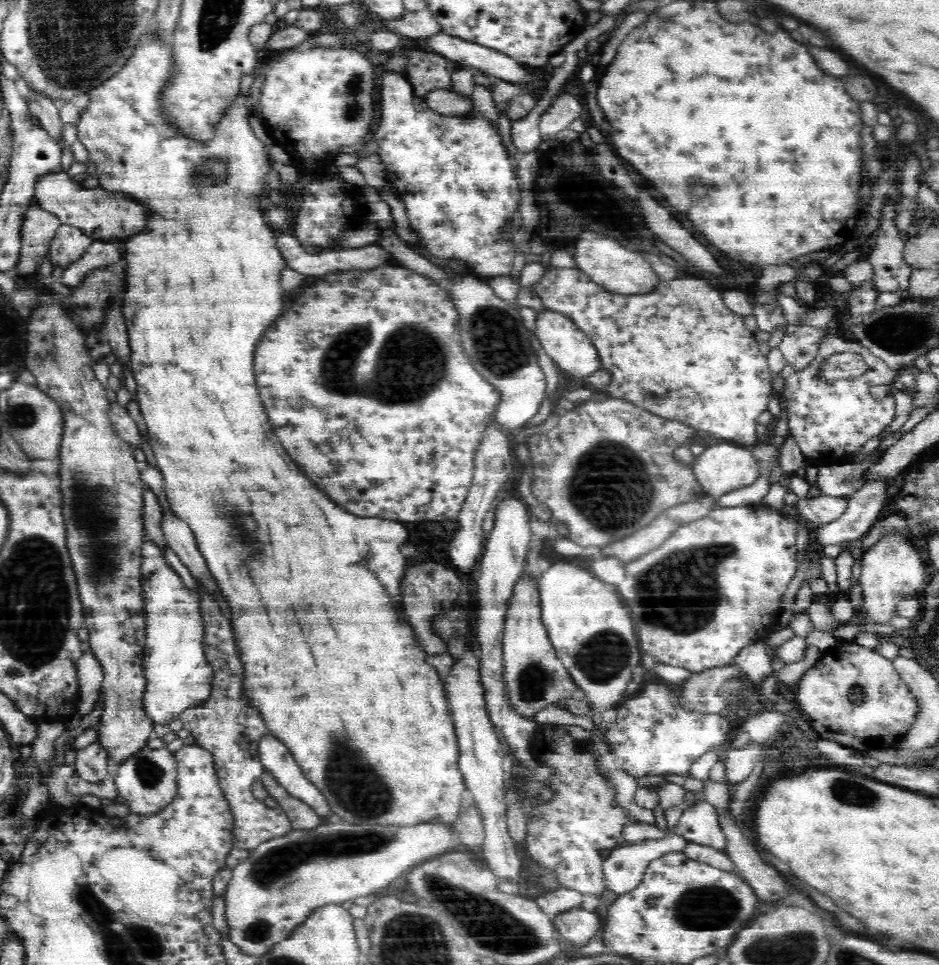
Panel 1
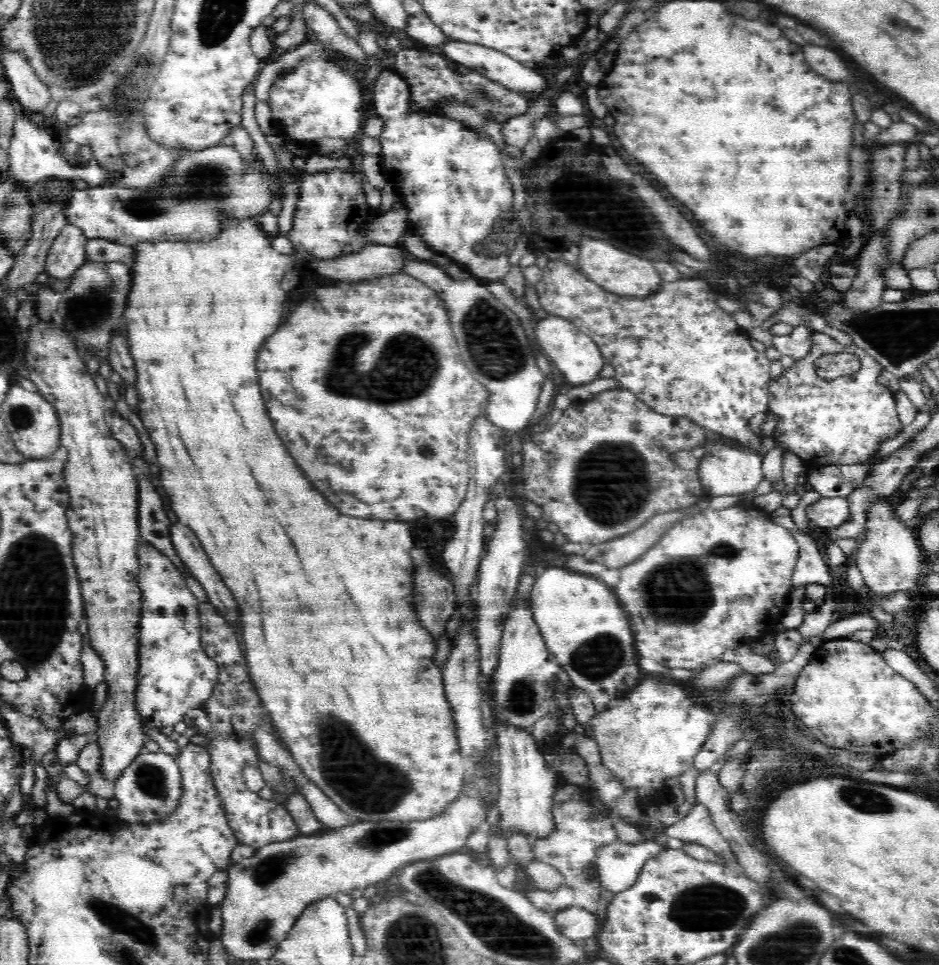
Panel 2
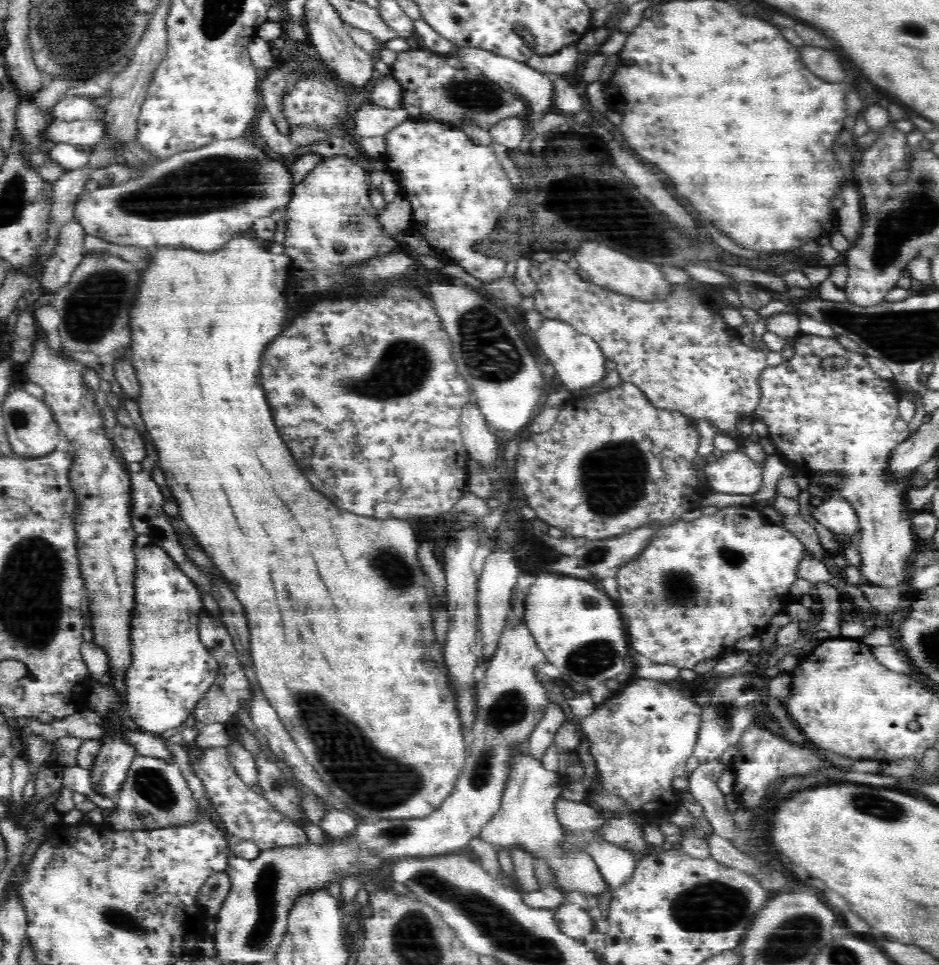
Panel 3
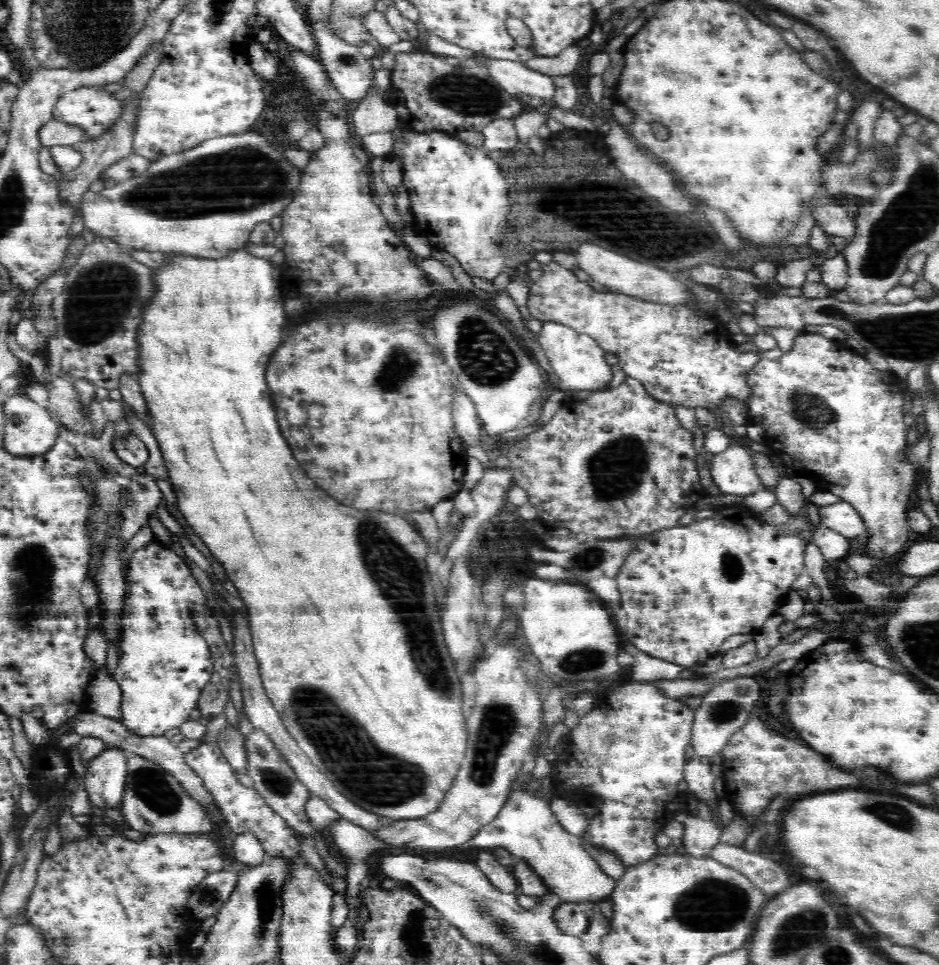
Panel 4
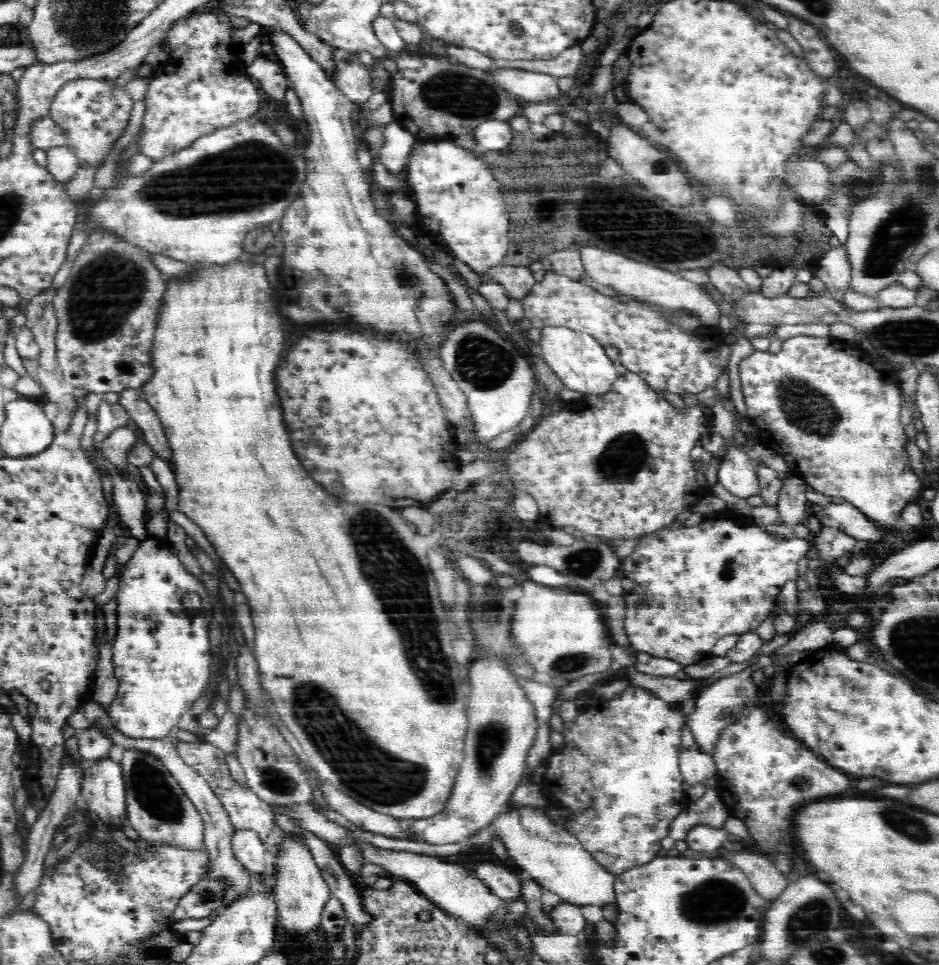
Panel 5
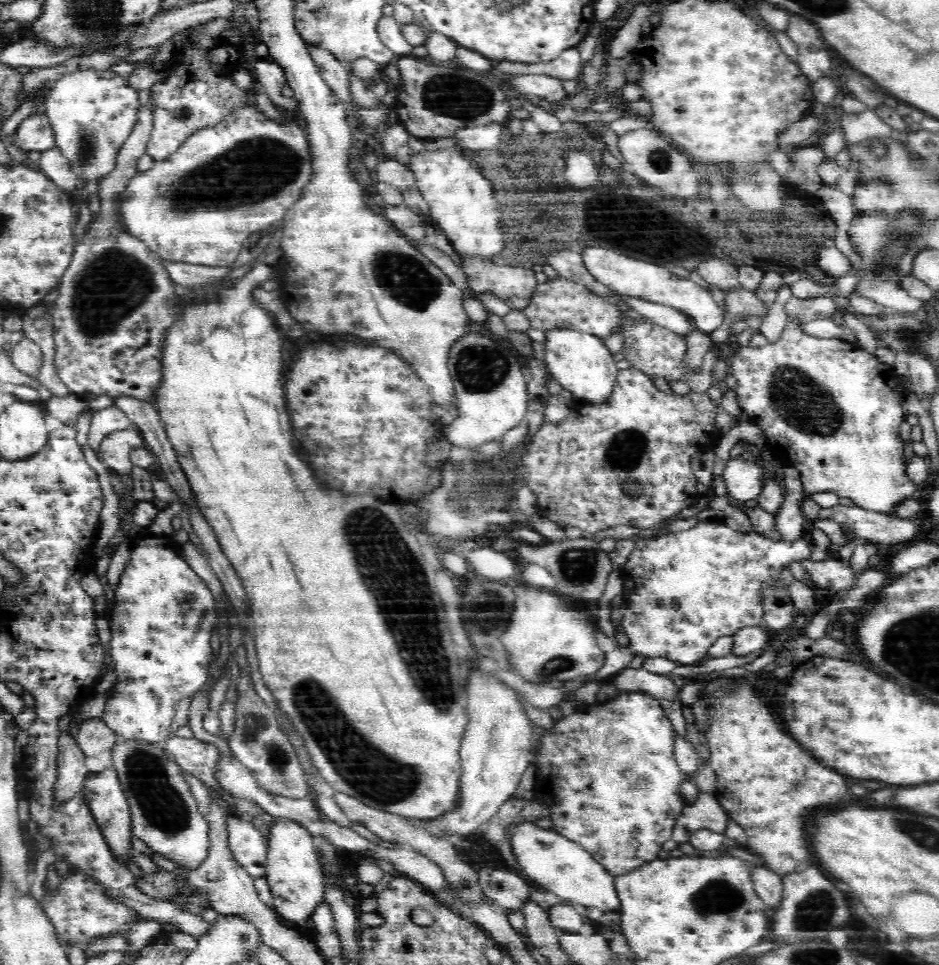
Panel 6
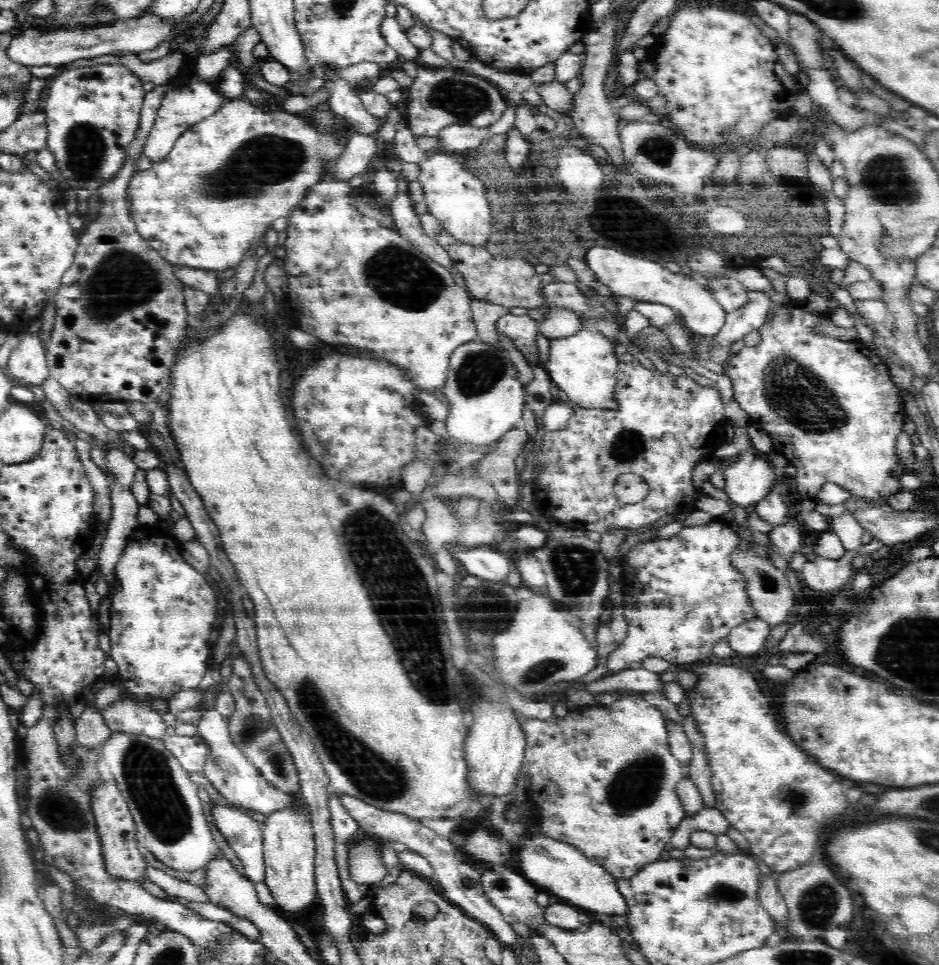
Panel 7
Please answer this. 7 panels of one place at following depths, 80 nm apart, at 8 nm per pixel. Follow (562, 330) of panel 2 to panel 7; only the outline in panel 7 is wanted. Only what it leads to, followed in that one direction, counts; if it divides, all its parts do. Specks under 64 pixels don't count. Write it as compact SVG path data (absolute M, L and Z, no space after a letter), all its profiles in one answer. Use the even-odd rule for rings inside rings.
M584 329L576 336L552 342L546 371L575 408L584 410L613 410L617 407L615 398L617 364L617 343L606 338L596 329Z

